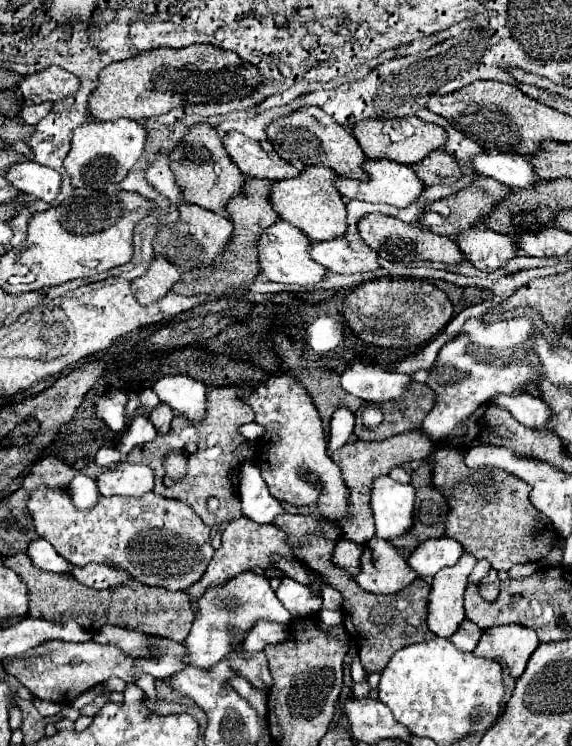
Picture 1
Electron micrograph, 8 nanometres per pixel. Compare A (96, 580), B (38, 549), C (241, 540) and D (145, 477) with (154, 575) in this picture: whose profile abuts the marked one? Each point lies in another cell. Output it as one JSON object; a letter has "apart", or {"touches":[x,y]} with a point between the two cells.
{"A":{"touches":[106,565]},"B":{"touches":[56,550]},"C":{"touches":[205,571]},"D":{"touches":[126,495]}}

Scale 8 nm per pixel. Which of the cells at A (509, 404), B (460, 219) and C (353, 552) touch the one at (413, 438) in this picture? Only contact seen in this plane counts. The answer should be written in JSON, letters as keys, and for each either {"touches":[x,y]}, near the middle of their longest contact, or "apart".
{"A":"apart","B":"apart","C":{"touches":[351,540]}}

